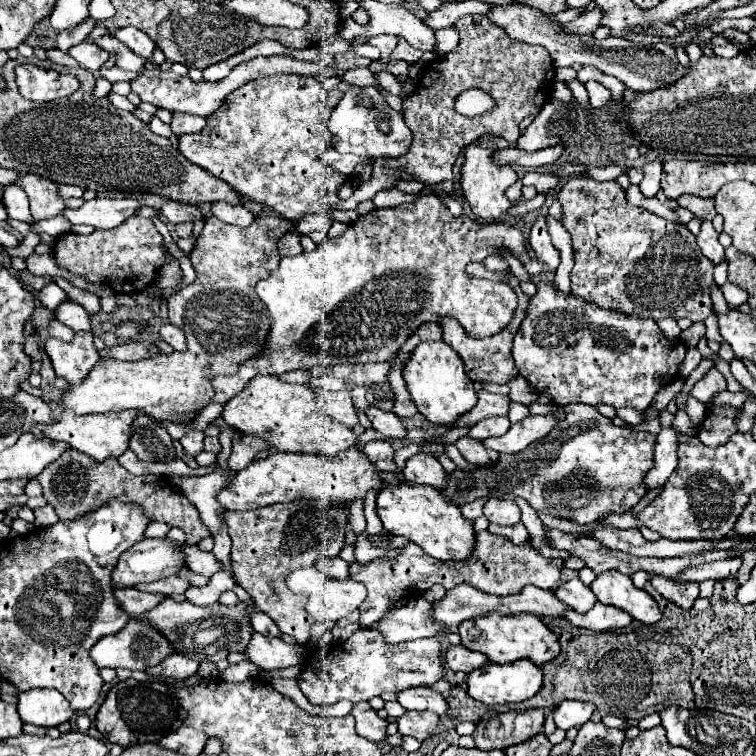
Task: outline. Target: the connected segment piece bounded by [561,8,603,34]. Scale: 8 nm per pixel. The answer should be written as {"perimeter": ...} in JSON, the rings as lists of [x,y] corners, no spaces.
{"perimeter":[[[595,8],[583,16],[579,16],[577,20],[573,20],[571,24],[561,24],[565,32],[573,32],[573,34],[593,34],[599,28],[599,20],[601,20],[601,12]]]}

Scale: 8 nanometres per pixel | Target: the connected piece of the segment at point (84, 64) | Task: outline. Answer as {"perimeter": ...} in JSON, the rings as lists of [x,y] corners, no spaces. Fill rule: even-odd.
{"perimeter":[[[81,42],[73,48],[69,48],[69,56],[73,56],[81,68],[91,70],[91,72],[99,70],[109,58],[109,54],[105,50],[101,50],[95,44],[89,44],[89,42]]]}

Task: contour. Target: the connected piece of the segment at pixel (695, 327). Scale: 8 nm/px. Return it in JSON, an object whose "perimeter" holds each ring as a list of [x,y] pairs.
{"perimeter":[[[691,324],[687,330],[681,332],[681,342],[687,346],[687,348],[695,348],[697,342],[705,336],[705,326],[703,324]]]}

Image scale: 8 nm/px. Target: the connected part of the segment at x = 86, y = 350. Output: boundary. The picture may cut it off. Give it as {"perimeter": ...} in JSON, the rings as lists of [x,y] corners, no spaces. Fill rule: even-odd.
{"perimeter":[[[77,332],[69,344],[57,338],[49,338],[45,352],[53,362],[57,376],[65,378],[69,384],[81,384],[81,380],[85,380],[91,368],[99,362],[91,332]]]}

